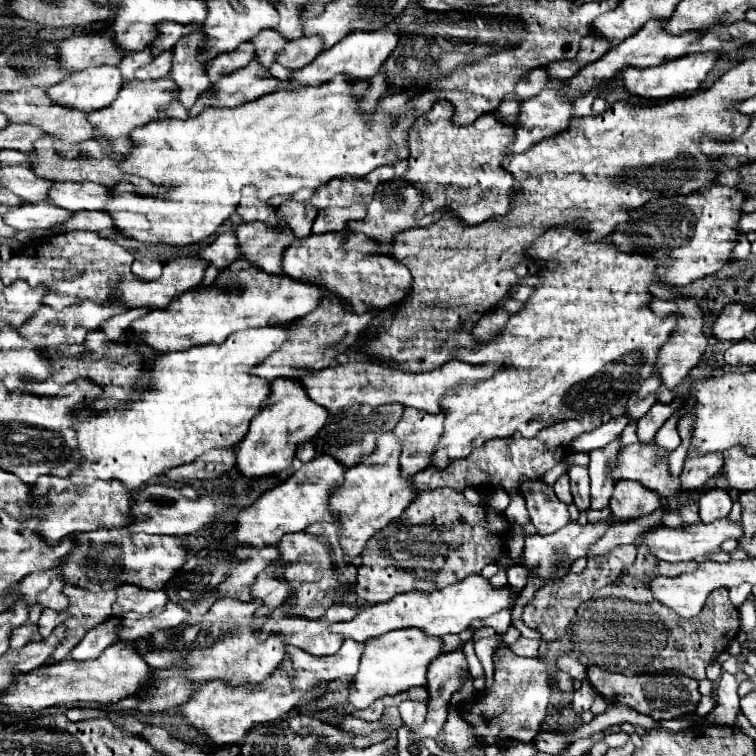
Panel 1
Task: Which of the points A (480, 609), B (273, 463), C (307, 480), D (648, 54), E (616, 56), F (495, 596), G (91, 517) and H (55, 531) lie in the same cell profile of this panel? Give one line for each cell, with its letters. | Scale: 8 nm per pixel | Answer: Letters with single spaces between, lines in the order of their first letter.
A F
B
C
D E
G H

